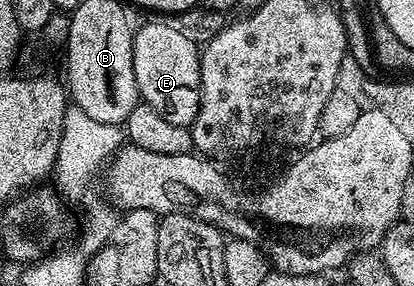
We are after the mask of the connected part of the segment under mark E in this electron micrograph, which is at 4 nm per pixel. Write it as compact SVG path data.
M167 22L147 23L133 35L133 73L139 98L172 125L190 127L201 101L200 48Z

